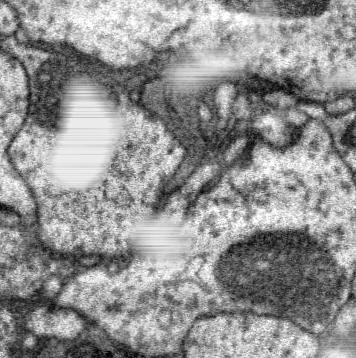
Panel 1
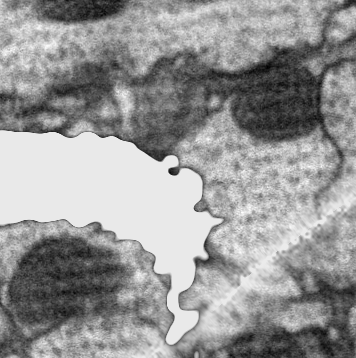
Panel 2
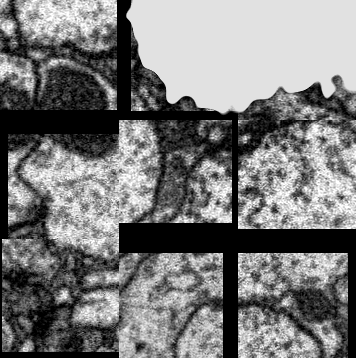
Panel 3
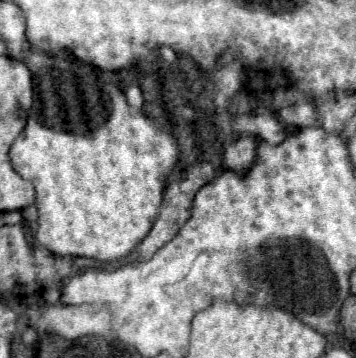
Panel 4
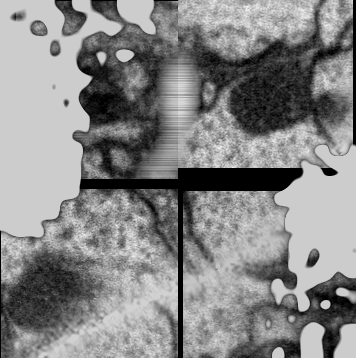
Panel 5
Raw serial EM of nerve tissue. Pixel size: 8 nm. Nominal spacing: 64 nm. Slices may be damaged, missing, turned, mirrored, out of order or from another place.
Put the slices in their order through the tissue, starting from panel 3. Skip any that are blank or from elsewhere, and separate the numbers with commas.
3, 5, 4, 2, 1

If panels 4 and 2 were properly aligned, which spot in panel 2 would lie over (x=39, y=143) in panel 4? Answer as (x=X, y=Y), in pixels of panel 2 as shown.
(x=309, y=149)

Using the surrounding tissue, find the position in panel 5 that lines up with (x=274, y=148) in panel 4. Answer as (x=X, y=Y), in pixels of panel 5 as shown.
(x=88, y=154)

